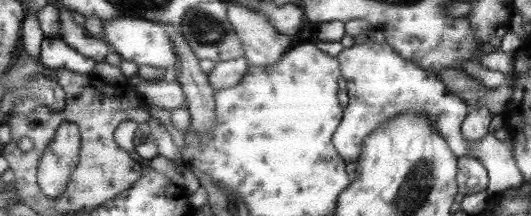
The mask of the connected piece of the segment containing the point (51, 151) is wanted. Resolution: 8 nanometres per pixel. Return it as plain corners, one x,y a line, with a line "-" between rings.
74,123
60,125
55,140
44,152
39,162
38,183
47,197
58,198
66,192
80,160
80,131

